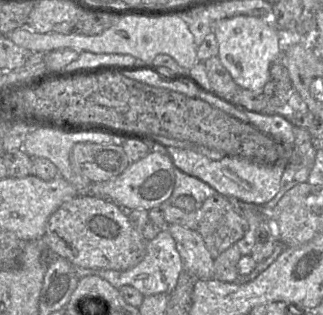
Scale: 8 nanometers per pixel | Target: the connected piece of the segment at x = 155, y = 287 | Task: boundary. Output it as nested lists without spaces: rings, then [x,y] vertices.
[[[162,229],[154,239],[147,242],[143,260],[129,270],[116,271],[74,266],[74,271],[80,279],[85,276],[99,276],[117,289],[122,286],[132,286],[143,296],[150,296],[159,293],[171,293],[183,271],[183,264],[173,237],[167,229]]]

